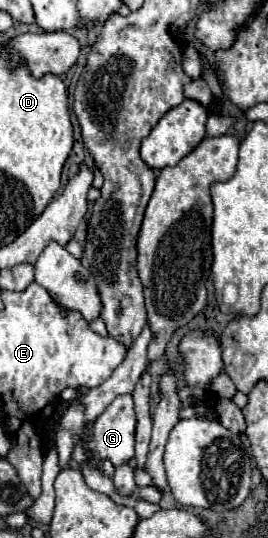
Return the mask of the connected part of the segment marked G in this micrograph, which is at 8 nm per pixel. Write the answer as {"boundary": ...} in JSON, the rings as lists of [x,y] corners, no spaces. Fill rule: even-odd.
{"boundary":[[[120,395],[116,397],[104,413],[100,413],[92,423],[92,437],[88,443],[82,443],[86,461],[90,467],[102,471],[102,461],[112,461],[114,467],[130,461],[134,457],[134,429],[136,429],[136,413],[132,407],[132,395]]]}

